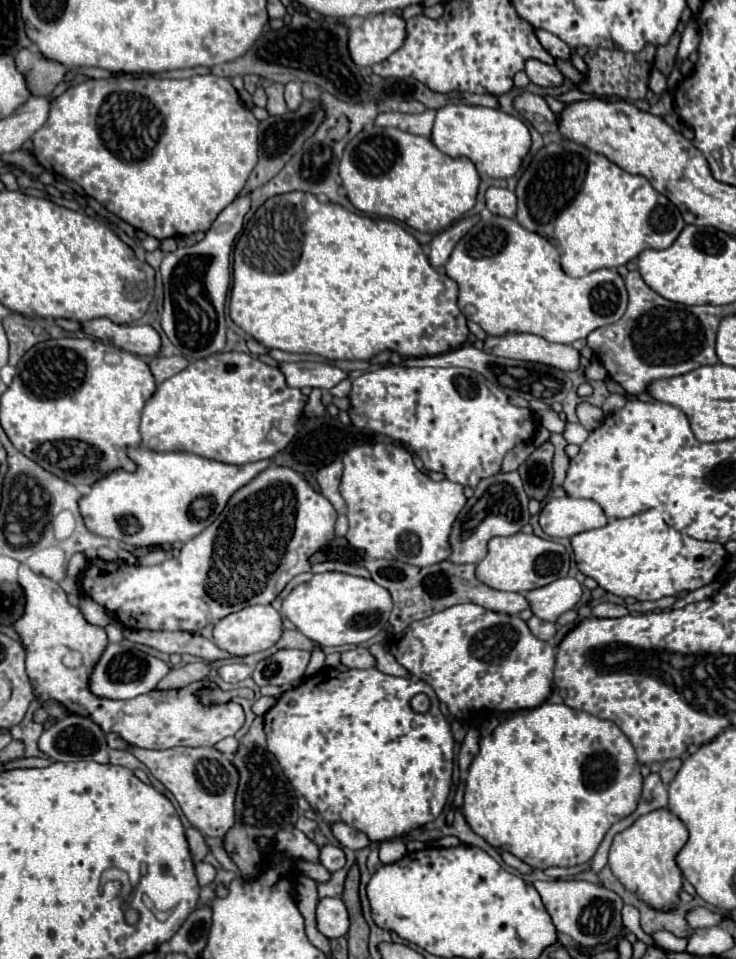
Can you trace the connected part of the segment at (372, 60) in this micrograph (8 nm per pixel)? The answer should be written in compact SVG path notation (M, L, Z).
M394 12L364 18L360 28L350 32L348 48L358 66L374 66L394 54L406 40L406 22Z

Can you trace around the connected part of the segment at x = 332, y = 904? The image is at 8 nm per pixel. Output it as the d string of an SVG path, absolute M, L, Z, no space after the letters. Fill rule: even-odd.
M322 898L316 908L318 930L326 938L338 938L348 932L348 912L342 898Z

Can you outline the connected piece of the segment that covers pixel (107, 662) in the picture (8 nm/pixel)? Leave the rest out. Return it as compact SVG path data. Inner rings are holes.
M108 644L88 678L88 688L98 698L128 700L128 698L136 698L140 694L154 690L156 684L168 674L168 670L170 668L162 660L150 654L144 654L130 644Z

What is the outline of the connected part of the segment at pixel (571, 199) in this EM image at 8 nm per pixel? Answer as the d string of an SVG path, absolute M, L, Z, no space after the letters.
M568 138L550 142L536 152L530 166L524 170L522 178L516 184L516 196L518 224L548 238L560 252L562 270L574 278L588 276L590 272L600 268L618 268L622 264L628 264L646 248L668 248L684 228L684 220L678 208L664 194L656 192L644 176L628 174L606 156L588 152L586 146L576 144Z

